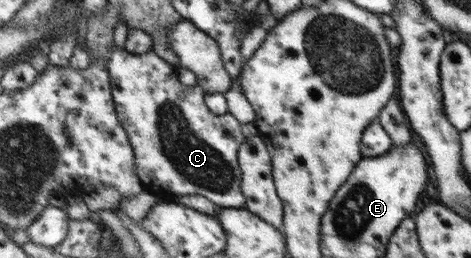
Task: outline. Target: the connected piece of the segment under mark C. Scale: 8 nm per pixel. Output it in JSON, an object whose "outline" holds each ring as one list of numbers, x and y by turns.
{"outline":[[114,44,109,74,113,87,113,101,122,127,129,134,138,163,138,175,146,191,154,195,202,195,216,207,244,208,246,196,243,191,243,173,239,165,239,149,245,142,243,124,229,111,214,113,205,101,205,92,197,85,185,84,178,68,162,59,155,51,144,56]]}

